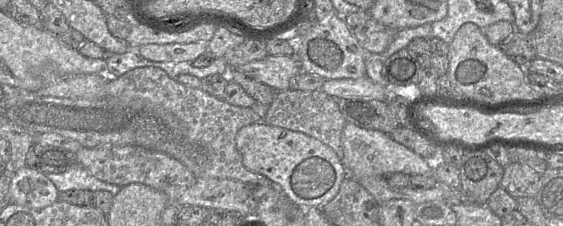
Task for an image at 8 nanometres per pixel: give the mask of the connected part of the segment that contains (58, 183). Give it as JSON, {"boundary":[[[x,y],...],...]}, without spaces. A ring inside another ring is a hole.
{"boundary":[[[75,162],[68,170],[60,174],[46,173],[59,193],[71,190],[108,191],[115,196],[121,189],[117,185],[100,181]]]}

